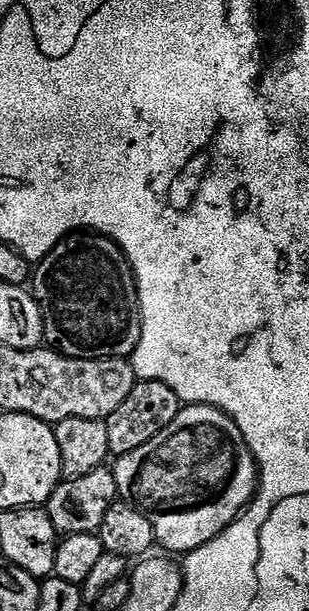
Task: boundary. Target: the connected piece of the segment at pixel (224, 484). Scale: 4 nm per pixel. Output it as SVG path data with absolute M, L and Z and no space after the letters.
M186 405L179 416L175 416L175 420L171 420L159 436L155 436L155 440L116 459L112 472L118 495L151 520L154 539L160 545L162 542L167 549L174 550L169 552L177 556L190 554L195 548L222 534L257 493L257 461L243 440L243 432L239 432L224 412L213 406Z

